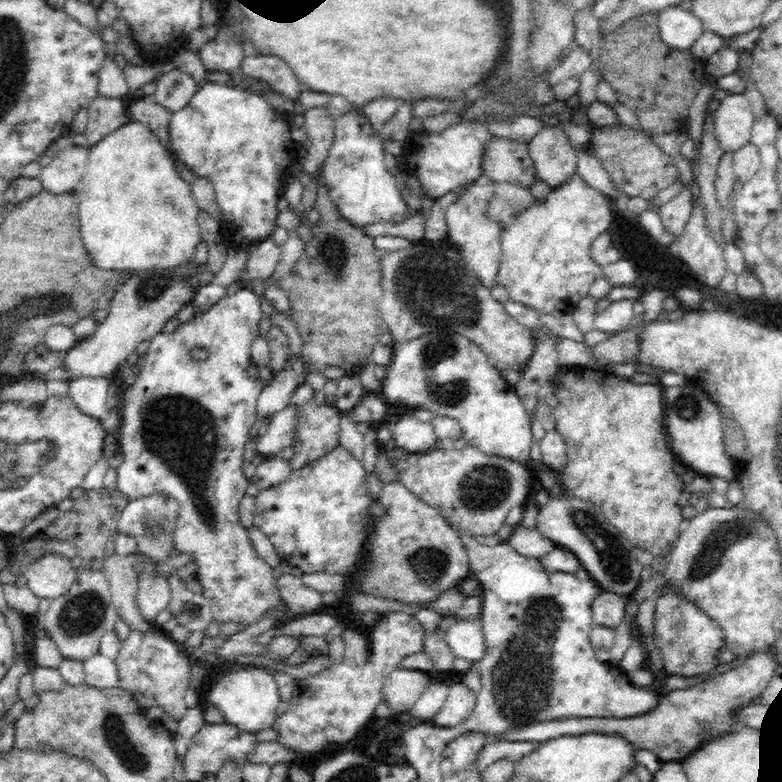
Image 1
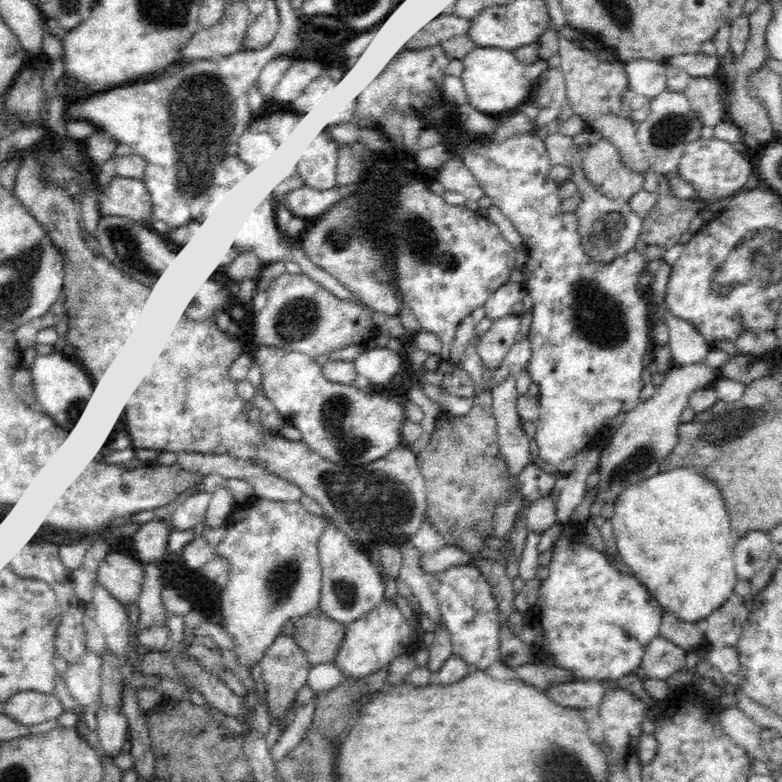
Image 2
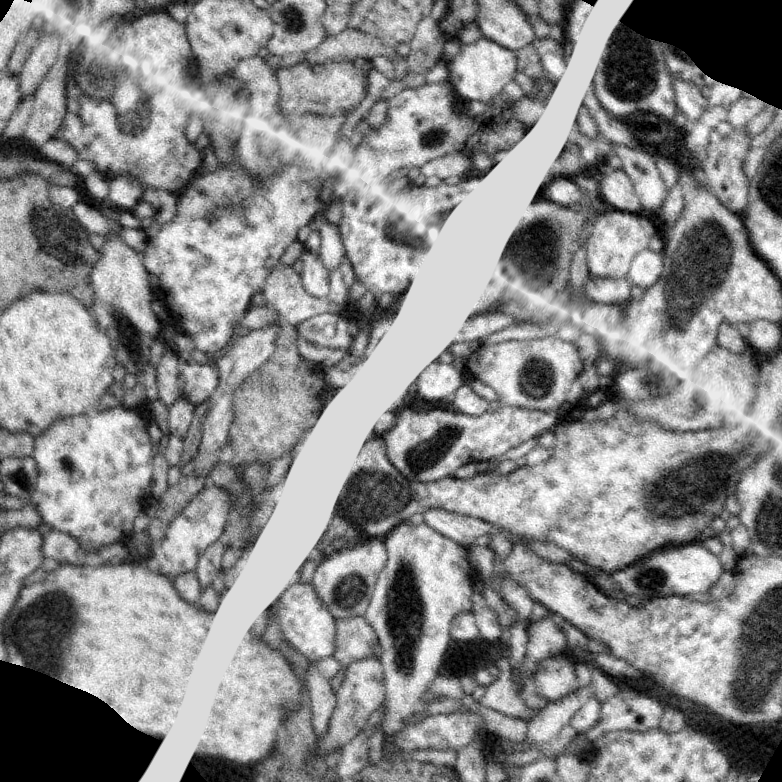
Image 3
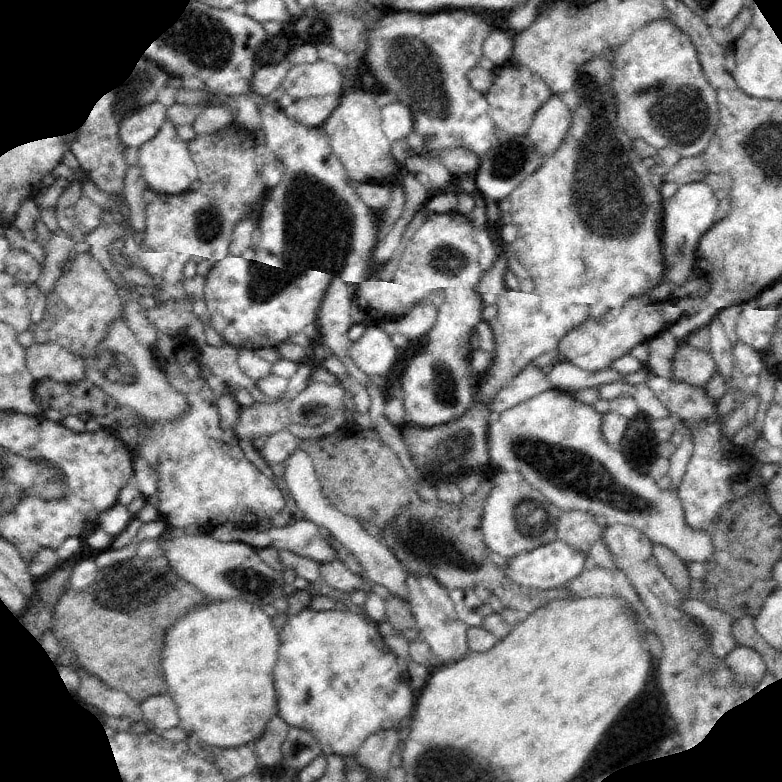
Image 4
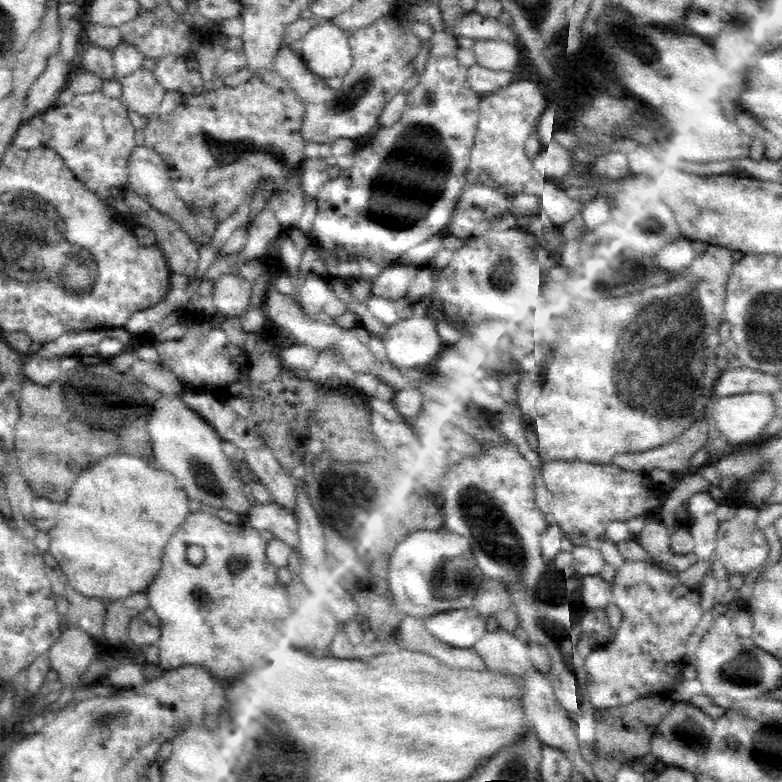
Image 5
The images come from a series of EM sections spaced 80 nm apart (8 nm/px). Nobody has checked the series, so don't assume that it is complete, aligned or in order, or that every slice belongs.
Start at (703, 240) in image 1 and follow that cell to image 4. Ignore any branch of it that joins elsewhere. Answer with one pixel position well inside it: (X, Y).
(693, 366)

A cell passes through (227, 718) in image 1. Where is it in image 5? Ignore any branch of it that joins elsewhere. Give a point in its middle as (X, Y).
(324, 50)

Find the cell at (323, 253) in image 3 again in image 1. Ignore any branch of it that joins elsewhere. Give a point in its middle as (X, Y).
(270, 471)

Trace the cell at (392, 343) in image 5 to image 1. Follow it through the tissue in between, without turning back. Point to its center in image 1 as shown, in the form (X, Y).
(411, 435)

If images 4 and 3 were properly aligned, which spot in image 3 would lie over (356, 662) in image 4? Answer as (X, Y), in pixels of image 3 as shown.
(121, 488)

